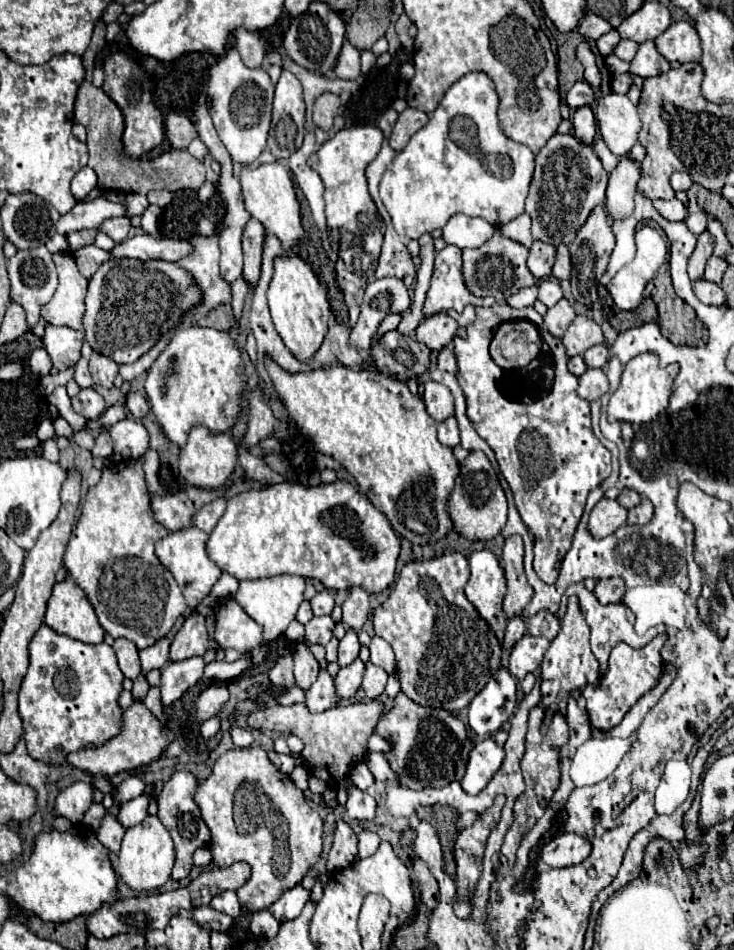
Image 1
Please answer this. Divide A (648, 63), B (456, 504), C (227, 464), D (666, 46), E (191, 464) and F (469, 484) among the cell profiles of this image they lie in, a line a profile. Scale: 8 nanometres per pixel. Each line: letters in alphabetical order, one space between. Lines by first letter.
A
B F
C E
D

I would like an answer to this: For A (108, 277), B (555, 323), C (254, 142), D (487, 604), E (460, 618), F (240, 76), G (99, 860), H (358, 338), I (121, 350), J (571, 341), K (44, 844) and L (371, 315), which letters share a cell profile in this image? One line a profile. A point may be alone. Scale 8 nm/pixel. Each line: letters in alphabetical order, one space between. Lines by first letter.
A I
B
C F
D
E
G K
H L
J

